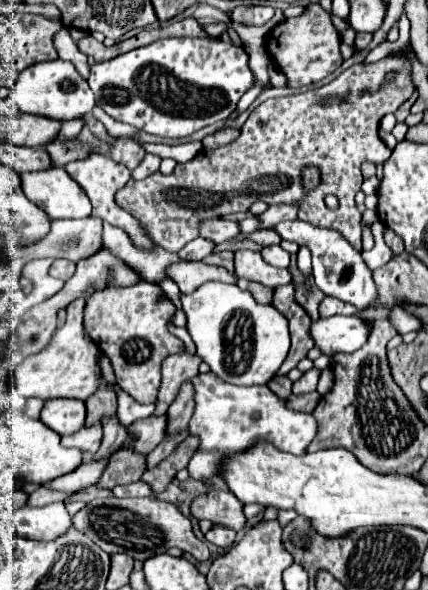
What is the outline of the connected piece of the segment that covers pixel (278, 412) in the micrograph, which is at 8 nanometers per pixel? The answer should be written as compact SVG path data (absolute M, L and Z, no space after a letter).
M212 371L198 373L192 379L194 385L194 415L190 419L190 435L200 439L200 445L190 459L190 477L194 481L210 481L222 475L222 465L230 455L248 451L258 439L268 441L280 451L304 455L312 439L316 437L316 421L312 413L294 411L284 399L270 391L268 385L260 387L236 387L220 381Z

